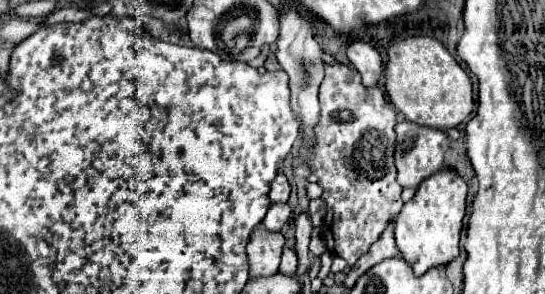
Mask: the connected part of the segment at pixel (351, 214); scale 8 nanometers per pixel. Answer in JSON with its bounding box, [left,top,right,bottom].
[309,63,403,267]

